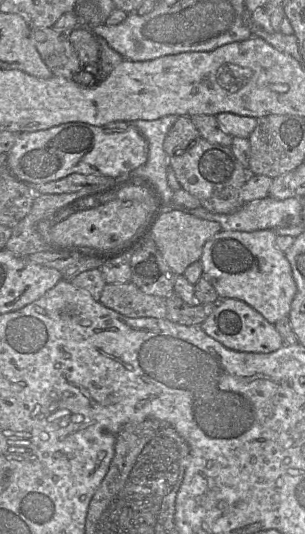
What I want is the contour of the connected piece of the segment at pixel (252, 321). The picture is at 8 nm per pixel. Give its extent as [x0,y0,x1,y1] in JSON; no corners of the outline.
[200,299,285,353]

